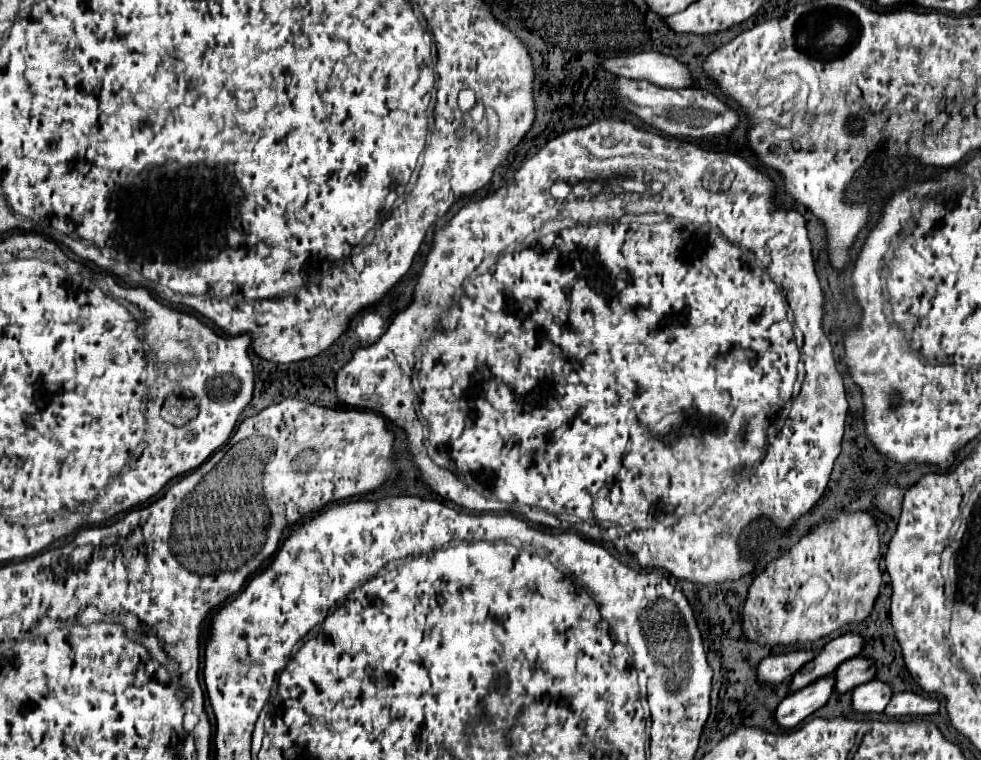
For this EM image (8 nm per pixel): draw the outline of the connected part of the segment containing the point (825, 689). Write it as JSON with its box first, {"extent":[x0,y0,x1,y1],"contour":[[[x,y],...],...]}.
{"extent":[776,674,834,728],"contour":[[[834,674],[818,678],[816,682],[808,684],[786,696],[776,710],[776,720],[782,728],[796,728],[802,720],[822,708],[834,692]]]}

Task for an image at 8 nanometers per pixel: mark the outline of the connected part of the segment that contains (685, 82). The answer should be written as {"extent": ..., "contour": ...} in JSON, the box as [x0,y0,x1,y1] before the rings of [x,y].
{"extent":[604,52,692,88],"contour":[[[640,52],[626,58],[604,60],[604,70],[634,80],[648,80],[664,88],[692,88],[692,72],[680,60],[660,52]]]}

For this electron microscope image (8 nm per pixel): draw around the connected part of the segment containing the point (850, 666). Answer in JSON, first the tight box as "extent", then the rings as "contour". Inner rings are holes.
{"extent":[836,658,876,692],"contour":[[[850,658],[844,664],[838,666],[836,670],[836,692],[848,692],[854,690],[860,684],[870,682],[876,676],[876,666],[874,660],[870,658]]]}

